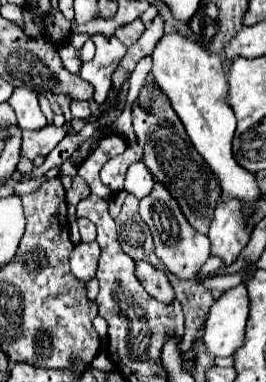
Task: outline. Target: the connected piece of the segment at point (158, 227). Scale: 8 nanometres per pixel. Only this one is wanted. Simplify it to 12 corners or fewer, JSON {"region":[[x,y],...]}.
{"region":[[161,183],[141,199],[155,255],[179,279],[201,271],[211,243]]}

